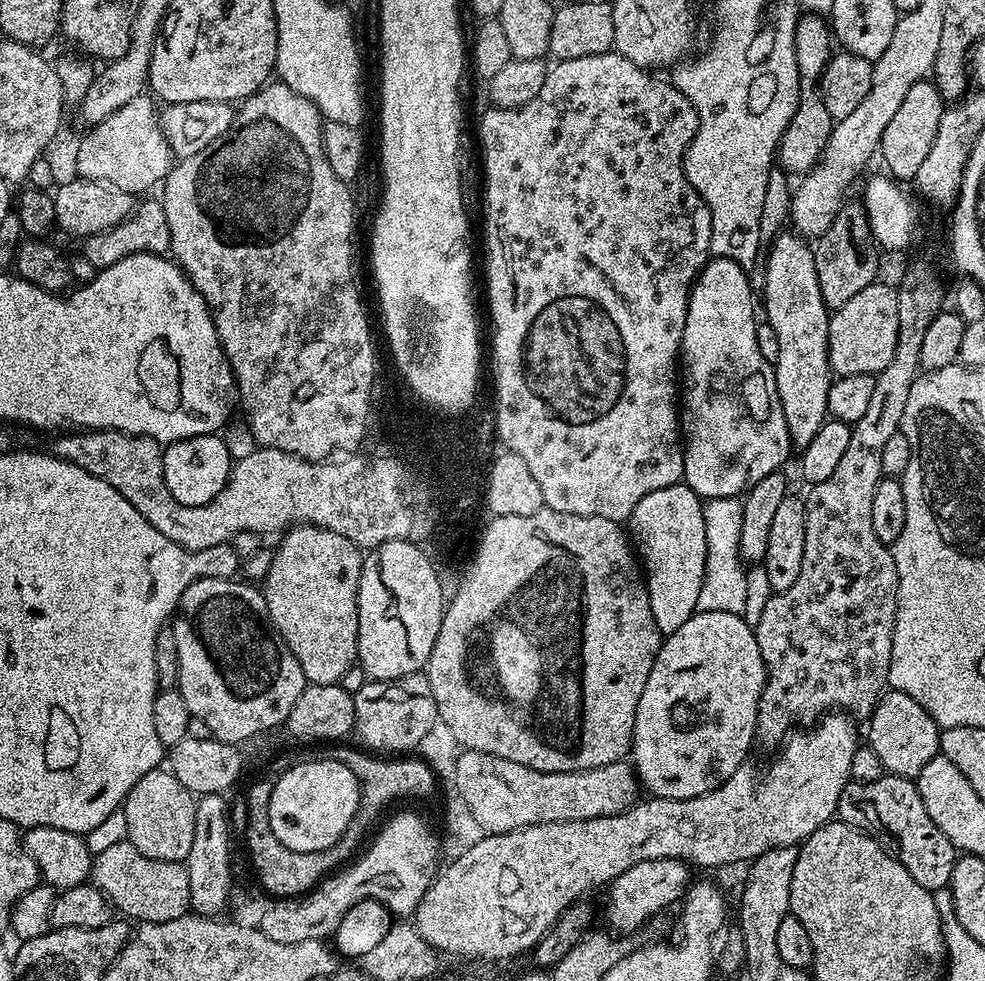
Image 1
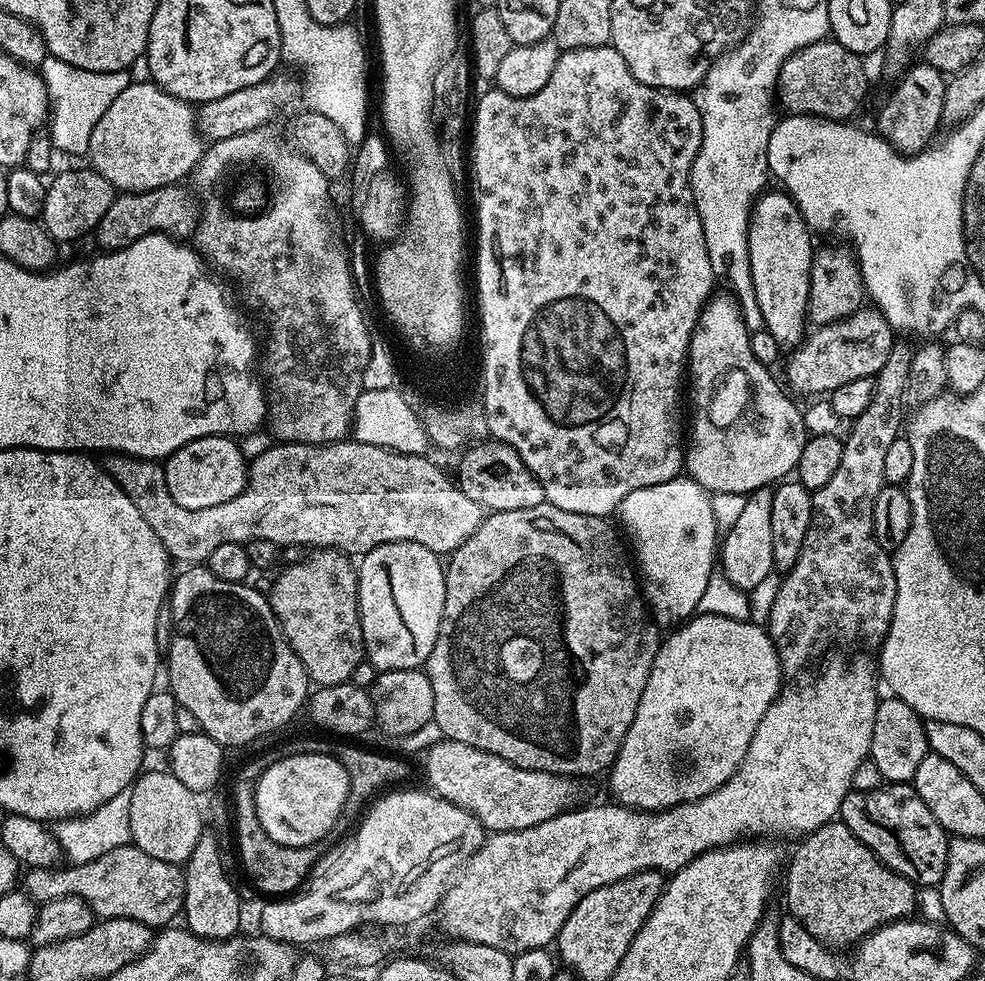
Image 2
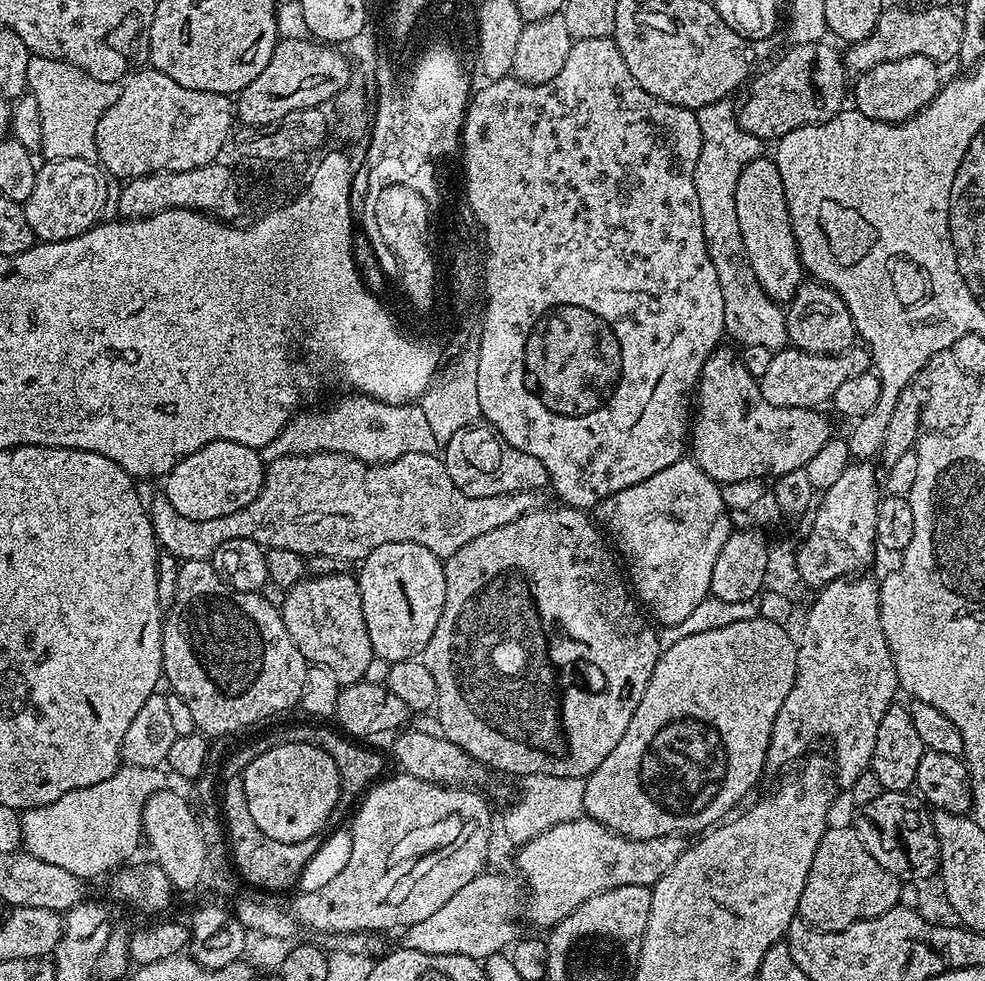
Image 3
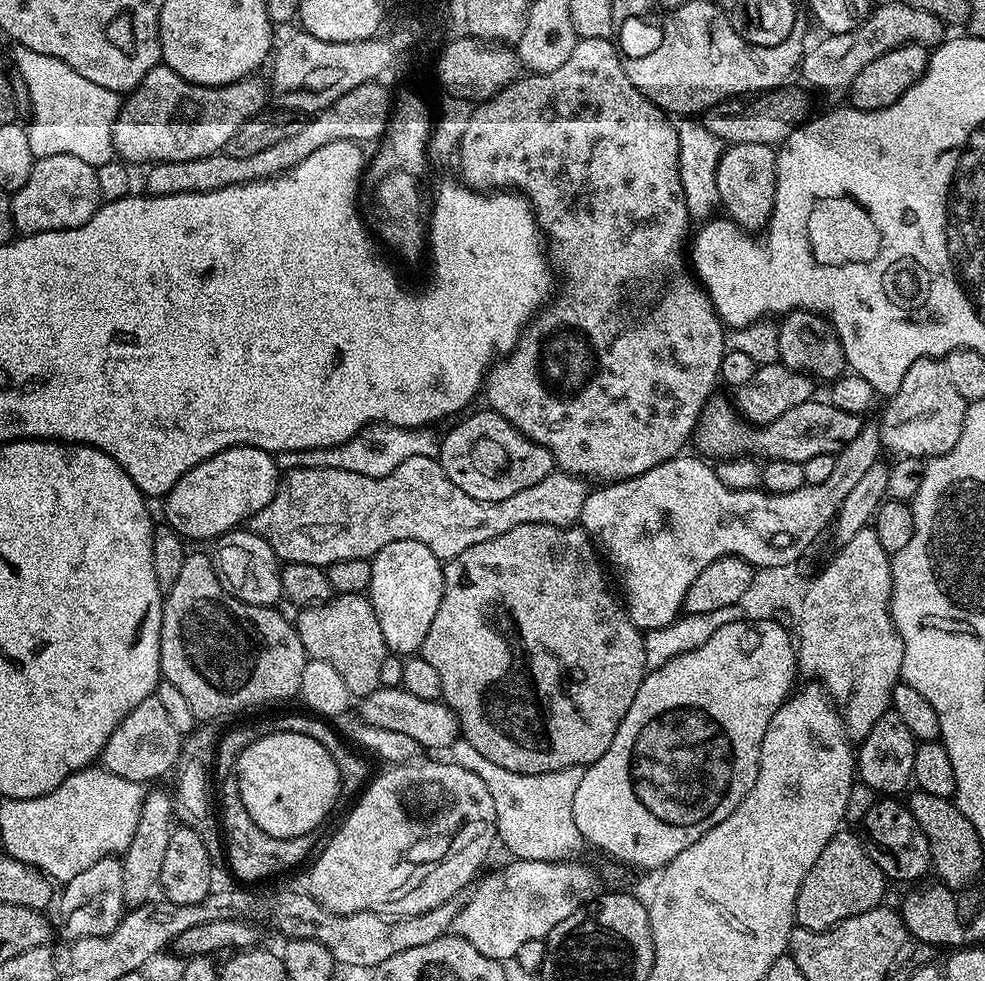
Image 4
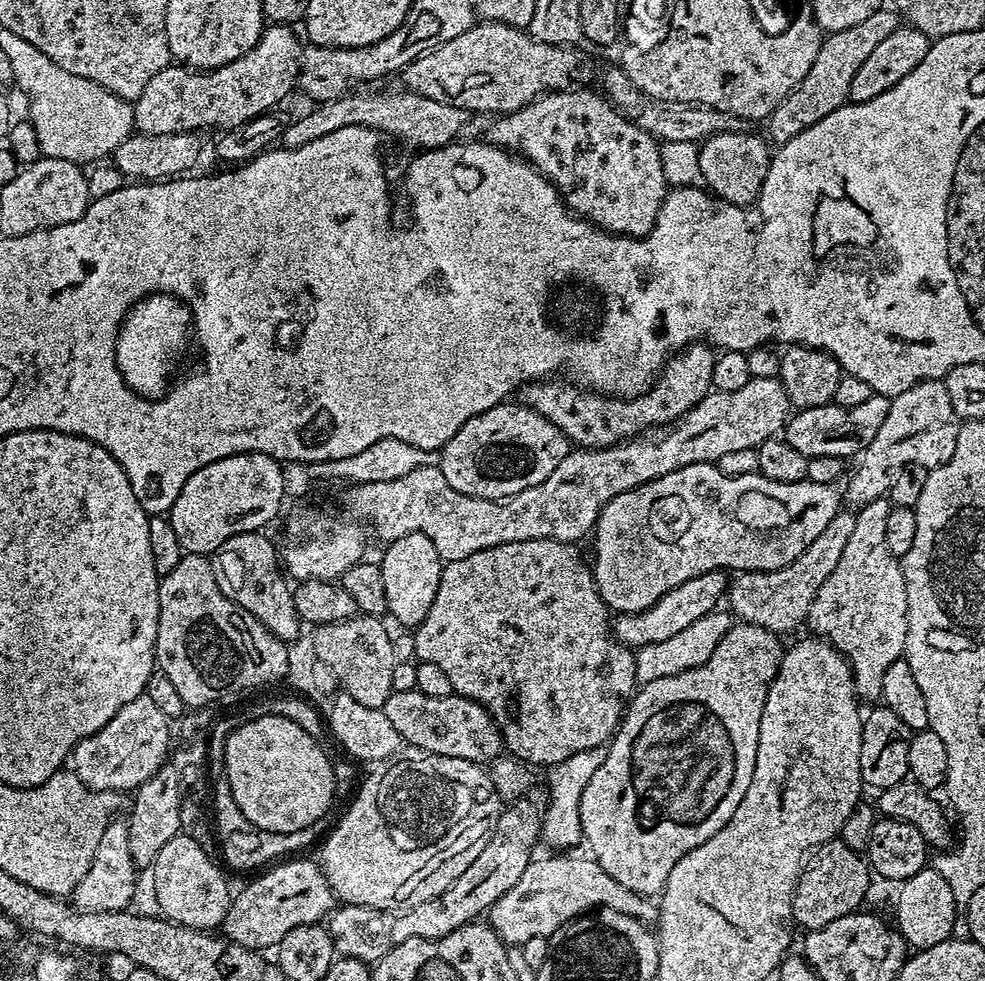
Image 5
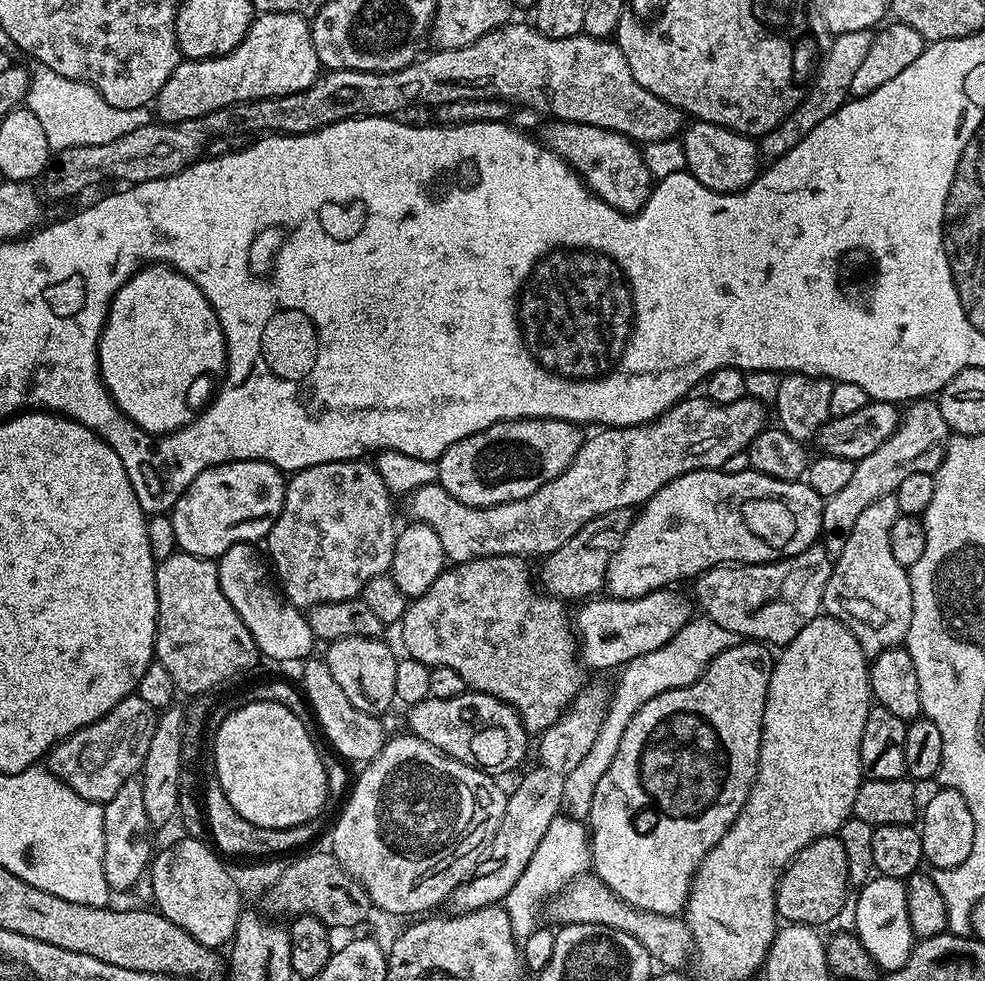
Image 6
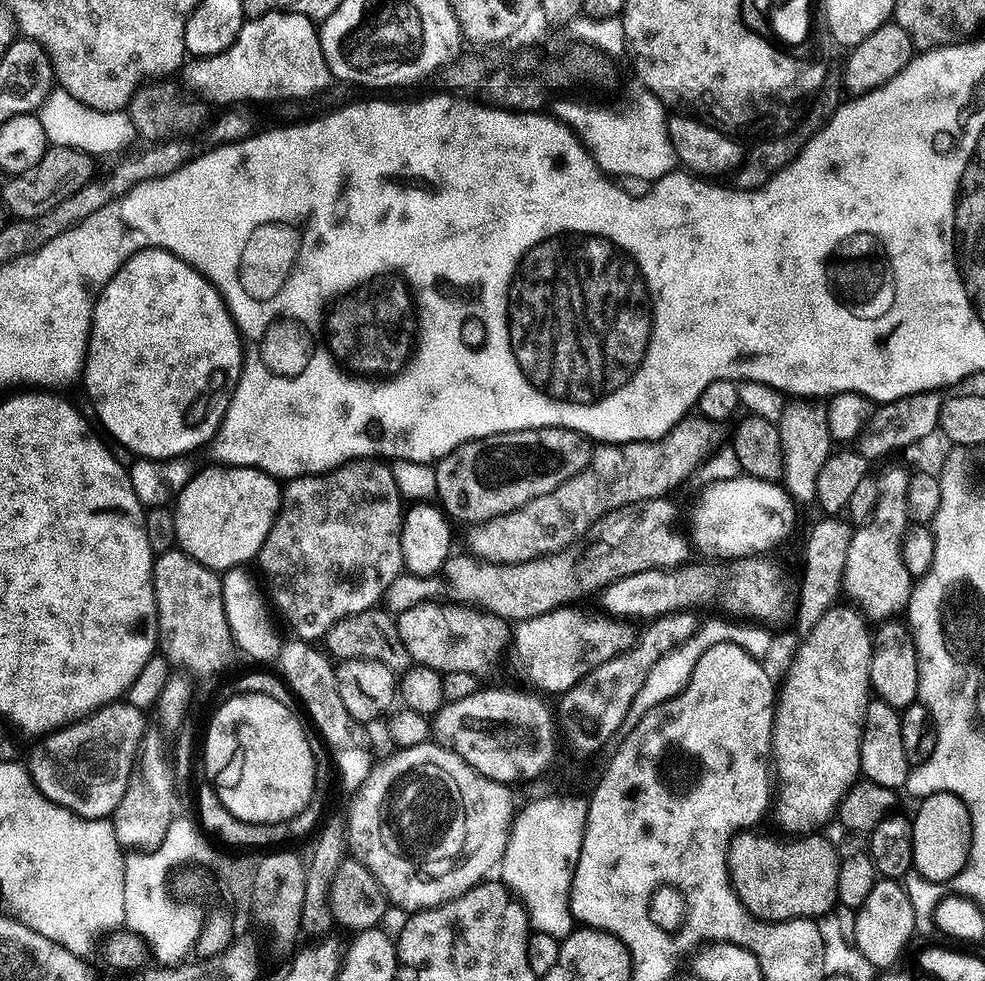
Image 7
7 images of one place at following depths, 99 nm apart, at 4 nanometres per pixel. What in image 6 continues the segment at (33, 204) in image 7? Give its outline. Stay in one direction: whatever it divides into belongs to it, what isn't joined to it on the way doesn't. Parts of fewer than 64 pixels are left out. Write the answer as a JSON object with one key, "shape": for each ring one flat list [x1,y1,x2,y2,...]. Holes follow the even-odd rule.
{"shape":[[509,22,504,27,486,33,473,44,464,42,459,46,440,48,435,51,429,56,421,55,414,63,402,70,363,72,333,68,317,76,316,81,301,92,222,106,202,118,183,120,180,124,151,122,128,134,122,134,112,142,62,149,55,153,54,159,43,173,43,195,47,199,49,196,52,200,62,200,66,196,76,196,79,192,86,191,91,184,100,184,103,180,125,180,123,183,131,186,173,176,187,168,189,164,195,164,201,159,205,155,209,142,216,136,244,138,248,136,247,132,301,136,355,116,395,117,403,108,412,108,415,104,439,106,474,98,506,100,516,106,525,104,536,112,549,112,549,117,558,120,569,120,614,130,618,134,627,136,629,140,635,140,640,146,679,137,686,127,685,113,670,102,650,94,650,90,638,86,634,74,630,74,630,62,626,62,626,54,622,54,620,47,611,39,599,40,583,34,570,38,550,38,539,32,531,23]]}

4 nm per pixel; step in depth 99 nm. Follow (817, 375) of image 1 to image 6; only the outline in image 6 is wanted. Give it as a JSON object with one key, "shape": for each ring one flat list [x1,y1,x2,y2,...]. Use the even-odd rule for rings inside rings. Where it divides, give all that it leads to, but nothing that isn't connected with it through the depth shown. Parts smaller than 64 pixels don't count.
{"shape":[[696,120,685,127,682,143,687,171,712,192,741,192,752,185,752,181,761,171,762,157,758,151,757,141,729,128,705,120]]}

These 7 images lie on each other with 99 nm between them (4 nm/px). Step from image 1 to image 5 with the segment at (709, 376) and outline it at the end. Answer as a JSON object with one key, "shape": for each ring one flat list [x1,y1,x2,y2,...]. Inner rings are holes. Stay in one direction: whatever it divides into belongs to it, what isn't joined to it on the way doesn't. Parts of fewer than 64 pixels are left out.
{"shape":[[875,394,866,398,866,402,861,402,859,406,849,408,833,403,813,408,801,408,795,414,789,415,782,436,790,446,794,446,794,450,798,450,798,454,806,457,856,458,870,446,870,442,874,442,874,434,878,434,882,421,886,419,886,410,890,410,889,397]]}

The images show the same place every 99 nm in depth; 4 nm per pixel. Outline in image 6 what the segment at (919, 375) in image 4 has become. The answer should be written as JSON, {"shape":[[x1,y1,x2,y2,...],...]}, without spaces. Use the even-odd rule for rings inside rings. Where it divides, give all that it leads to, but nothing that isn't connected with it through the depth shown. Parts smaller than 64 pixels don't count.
{"shape":[[920,398,909,403,899,417,894,434,874,450,874,454,866,454,866,458,856,461,854,478,846,482,843,490,824,500,822,514,822,543,829,552,838,554,844,545,844,539,854,530,854,522,858,522,858,514,870,506,870,502,878,502,878,498,895,493,896,481,907,472,930,472,944,460,944,449,950,435,946,426,946,418,942,418,939,403,932,398]]}

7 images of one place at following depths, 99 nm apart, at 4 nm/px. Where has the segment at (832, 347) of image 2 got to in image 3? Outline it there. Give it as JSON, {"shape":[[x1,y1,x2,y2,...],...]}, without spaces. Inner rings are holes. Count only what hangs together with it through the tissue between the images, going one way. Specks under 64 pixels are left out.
{"shape":[[785,346,780,351,773,352,770,367,766,369,766,374,758,378,758,383,762,398,770,406,819,409,824,406,820,404,827,405,831,401,834,390,838,390,842,382,869,371,869,368,870,353,864,346,853,346,845,352,836,352,833,356,810,354,801,348]]}

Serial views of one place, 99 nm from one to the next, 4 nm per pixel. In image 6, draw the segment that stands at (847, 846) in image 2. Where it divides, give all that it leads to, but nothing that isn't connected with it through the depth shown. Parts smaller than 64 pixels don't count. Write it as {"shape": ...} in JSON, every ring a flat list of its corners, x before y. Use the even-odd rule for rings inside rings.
{"shape":[[839,835,823,836,810,846,803,848,794,859,789,862,787,868,780,873,780,881,776,887,776,914,781,921,790,924,811,924,821,926,828,924,844,908,844,899,848,896,850,885,848,871,846,870,846,850,842,850,842,842]]}

